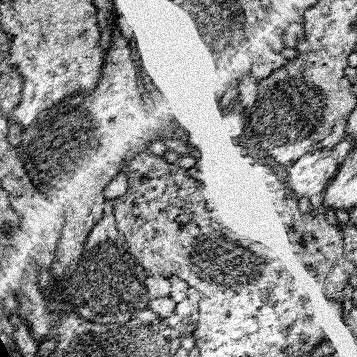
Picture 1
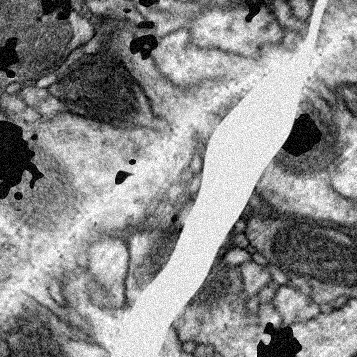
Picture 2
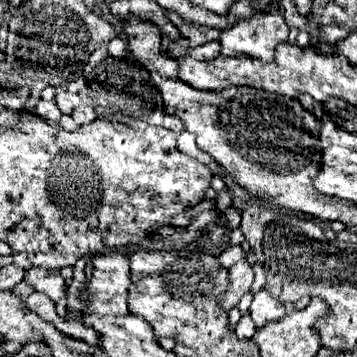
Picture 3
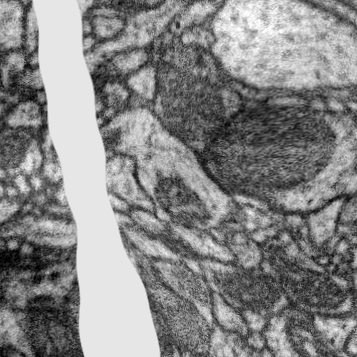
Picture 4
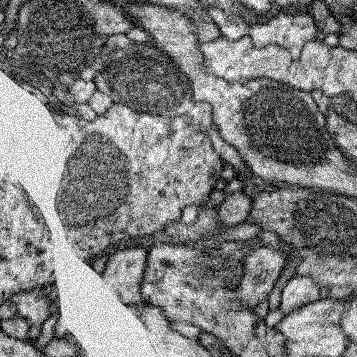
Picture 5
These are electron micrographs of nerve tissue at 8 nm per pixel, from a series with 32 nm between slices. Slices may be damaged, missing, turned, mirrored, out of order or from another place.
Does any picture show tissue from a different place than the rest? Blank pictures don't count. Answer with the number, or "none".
4

